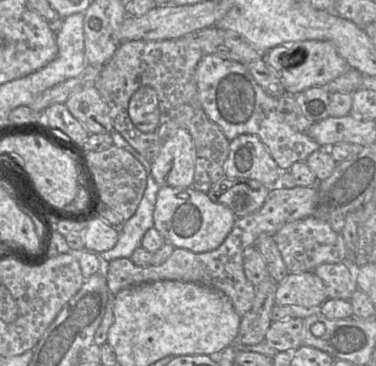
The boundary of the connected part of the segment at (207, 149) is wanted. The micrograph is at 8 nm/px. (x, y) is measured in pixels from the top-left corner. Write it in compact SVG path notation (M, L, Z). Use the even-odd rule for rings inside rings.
M185 37L167 40L133 40L119 44L111 59L101 68L94 81L94 87L109 107L112 129L152 163L162 146L178 129L186 129L196 149L196 165L191 187L207 193L217 182L225 177L225 162L229 154L229 140L221 128L212 122L205 113L198 98L196 68L204 53L192 48Z

